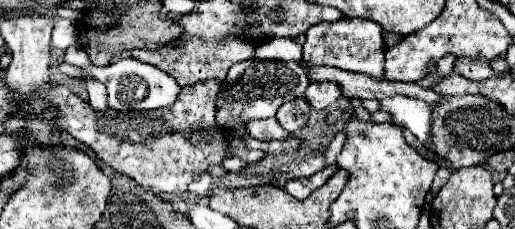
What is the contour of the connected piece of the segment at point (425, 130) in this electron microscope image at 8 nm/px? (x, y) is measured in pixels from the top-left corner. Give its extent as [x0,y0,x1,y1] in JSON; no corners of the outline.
[381,96,435,160]

